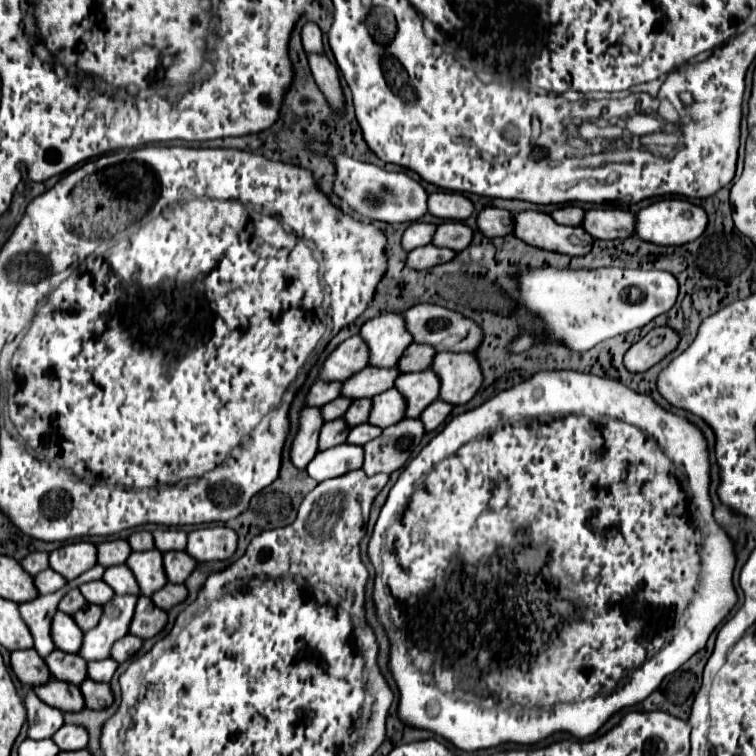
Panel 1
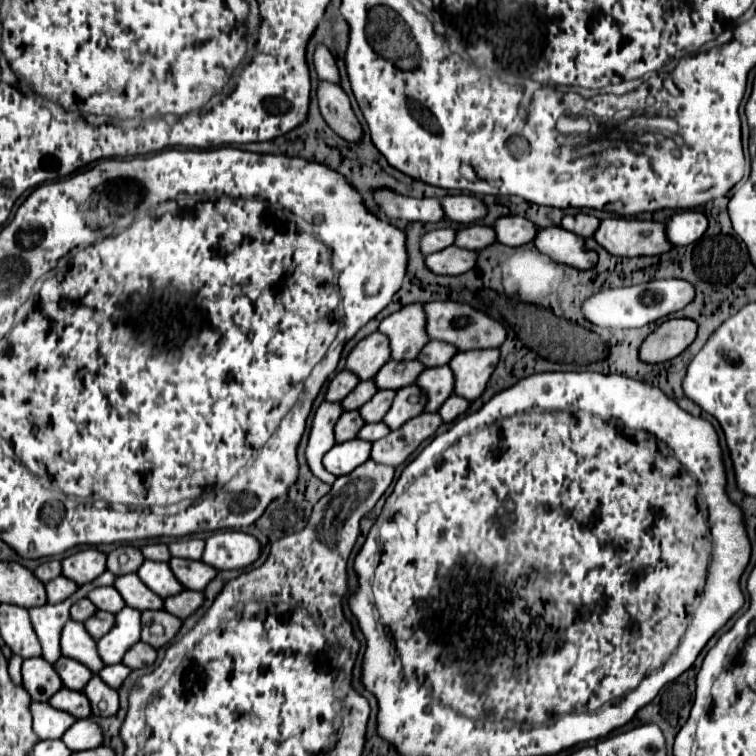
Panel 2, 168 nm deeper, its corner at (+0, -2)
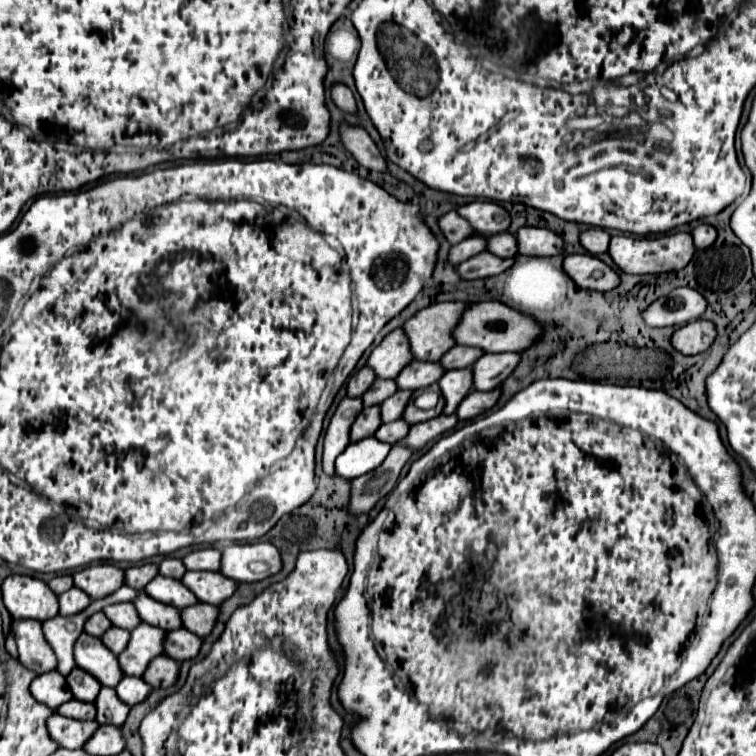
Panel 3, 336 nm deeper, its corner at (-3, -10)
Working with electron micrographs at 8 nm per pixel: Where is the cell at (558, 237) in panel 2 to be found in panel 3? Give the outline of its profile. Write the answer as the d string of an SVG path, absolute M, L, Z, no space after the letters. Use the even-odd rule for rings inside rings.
M572 254L564 260L564 272L584 290L608 292L620 284L620 276L602 260L590 254Z

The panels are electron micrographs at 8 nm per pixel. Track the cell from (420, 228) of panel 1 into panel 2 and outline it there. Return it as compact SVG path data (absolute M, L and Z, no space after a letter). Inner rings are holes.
M449 228L429 230L419 238L419 248L421 248L421 254L431 254L451 246L453 240L455 240L455 230L449 230Z

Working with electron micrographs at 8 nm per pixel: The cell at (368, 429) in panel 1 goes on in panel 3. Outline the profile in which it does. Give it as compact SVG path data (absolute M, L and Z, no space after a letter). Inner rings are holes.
M402 418L396 420L396 422L390 422L390 424L382 424L378 430L376 430L376 438L382 440L382 442L388 442L388 444L396 444L400 442L402 438L406 438L410 426L408 422L404 422Z

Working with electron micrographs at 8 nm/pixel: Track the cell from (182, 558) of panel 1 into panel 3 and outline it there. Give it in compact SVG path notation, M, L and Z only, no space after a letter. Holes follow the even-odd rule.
M186 572L182 582L196 594L200 602L212 606L220 606L220 602L232 596L238 586L236 580L224 578L220 572Z

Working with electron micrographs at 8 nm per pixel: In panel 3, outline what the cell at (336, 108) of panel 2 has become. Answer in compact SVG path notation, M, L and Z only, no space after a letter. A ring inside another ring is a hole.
M342 124L342 142L346 150L352 152L352 156L358 160L360 166L374 170L374 172L386 172L386 158L380 154L374 140L368 136L364 128L354 128L348 124Z

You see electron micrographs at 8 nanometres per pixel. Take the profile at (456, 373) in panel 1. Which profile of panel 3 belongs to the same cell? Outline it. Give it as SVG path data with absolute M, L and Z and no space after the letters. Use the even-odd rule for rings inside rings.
M502 352L502 354L484 354L474 368L474 388L488 392L498 388L518 366L520 354Z

